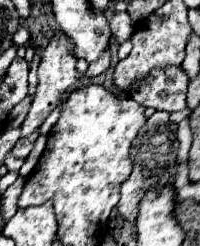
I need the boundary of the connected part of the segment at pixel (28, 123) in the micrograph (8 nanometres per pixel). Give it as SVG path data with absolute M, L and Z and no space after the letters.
M58 34L50 40L50 44L46 46L44 50L44 56L42 56L42 62L40 62L40 68L38 68L38 90L36 90L36 96L30 104L30 110L28 110L28 116L22 124L22 136L30 136L34 130L38 130L38 126L46 120L46 116L54 110L54 106L58 104L58 98L60 94L78 80L78 72L76 72L76 58L72 54L74 46L72 46L72 40L66 36L66 34Z

